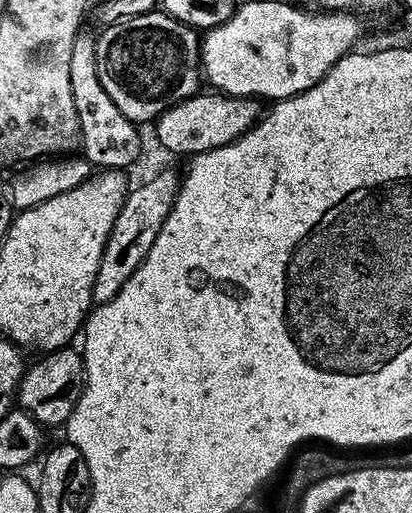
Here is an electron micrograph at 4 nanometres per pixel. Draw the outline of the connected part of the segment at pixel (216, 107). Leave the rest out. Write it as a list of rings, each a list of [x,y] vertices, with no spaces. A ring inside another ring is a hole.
[[[196,94],[188,100],[182,100],[169,110],[159,115],[154,121],[155,136],[159,144],[167,152],[176,152],[179,156],[190,158],[200,152],[208,152],[211,148],[220,148],[245,135],[259,121],[261,115],[260,101],[246,96],[225,96]]]

